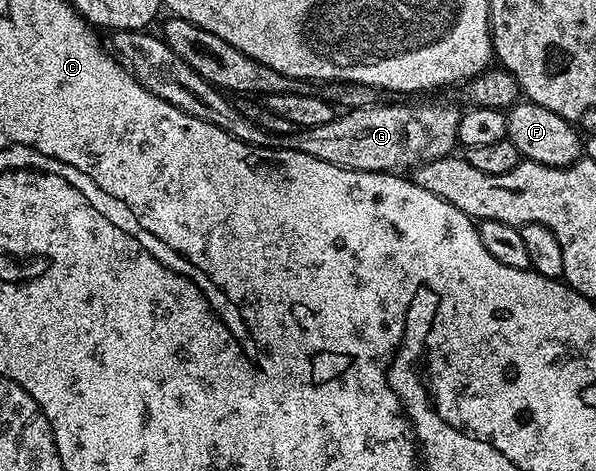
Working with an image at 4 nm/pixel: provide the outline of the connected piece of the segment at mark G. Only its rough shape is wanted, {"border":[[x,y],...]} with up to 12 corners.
{"border":[[159,35],[108,44],[150,93],[254,148],[357,172],[451,155],[461,111],[380,102],[268,132]]}

